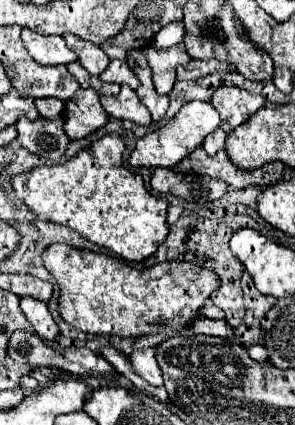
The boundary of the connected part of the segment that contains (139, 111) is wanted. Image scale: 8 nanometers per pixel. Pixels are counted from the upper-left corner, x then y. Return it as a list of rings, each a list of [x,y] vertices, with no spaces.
[[[123,85],[115,97],[103,97],[101,105],[115,119],[127,119],[137,125],[151,125],[153,121],[147,107],[139,101],[137,93],[127,85]]]

